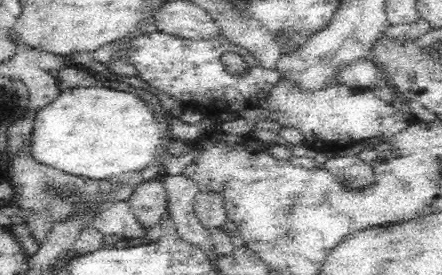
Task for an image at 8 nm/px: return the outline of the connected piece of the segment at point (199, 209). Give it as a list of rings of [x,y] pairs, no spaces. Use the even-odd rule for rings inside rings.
[[[197,192],[192,203],[196,219],[205,229],[225,227],[228,215],[221,194]]]

